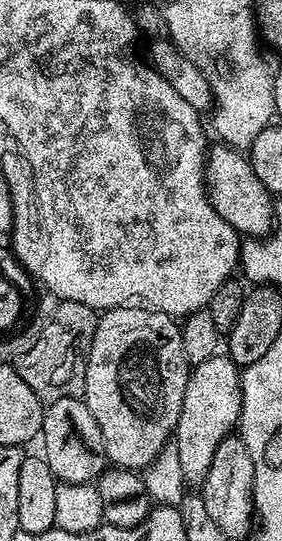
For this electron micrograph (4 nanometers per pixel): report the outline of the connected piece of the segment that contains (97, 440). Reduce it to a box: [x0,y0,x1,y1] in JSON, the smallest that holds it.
[41,397,107,483]

